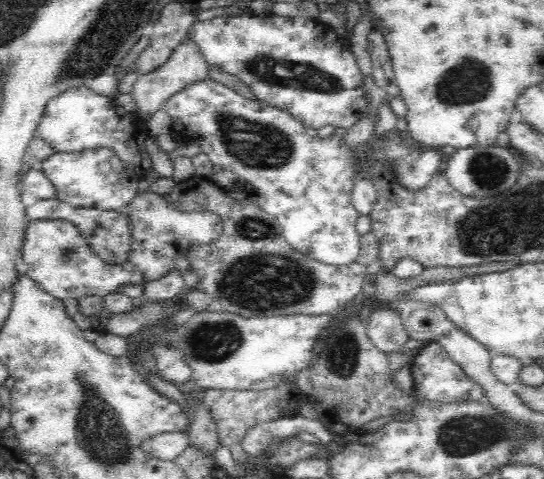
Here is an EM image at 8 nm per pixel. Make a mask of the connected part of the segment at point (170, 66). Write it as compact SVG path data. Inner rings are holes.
M186 35L182 42L172 51L170 59L158 70L146 76L137 76L133 86L133 98L136 103L136 110L152 114L156 110L163 108L164 103L182 88L189 84L207 78L208 64L200 52L200 47L192 41L192 37Z

